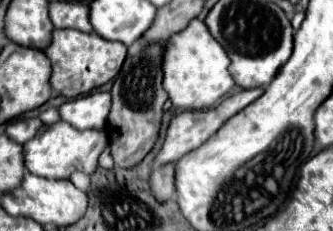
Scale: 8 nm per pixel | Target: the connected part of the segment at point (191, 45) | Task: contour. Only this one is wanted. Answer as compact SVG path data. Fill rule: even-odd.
M200 19L190 21L190 25L172 35L166 41L166 59L162 65L164 71L164 89L176 109L182 111L200 111L214 107L236 83L228 73L230 57L222 45L212 37L206 23Z

